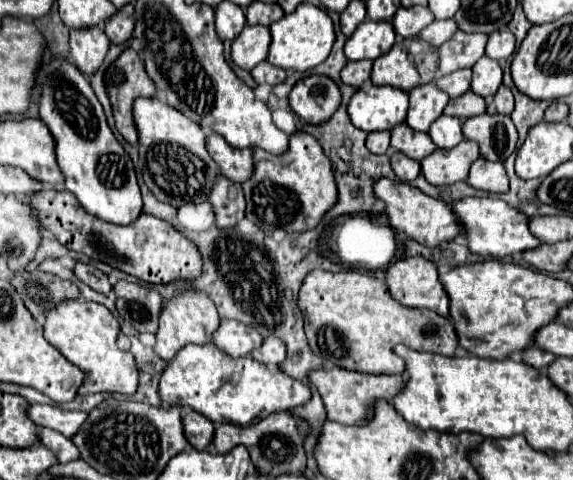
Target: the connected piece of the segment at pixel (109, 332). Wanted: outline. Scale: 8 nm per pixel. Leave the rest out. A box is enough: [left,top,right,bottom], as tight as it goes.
[45,300,139,396]

